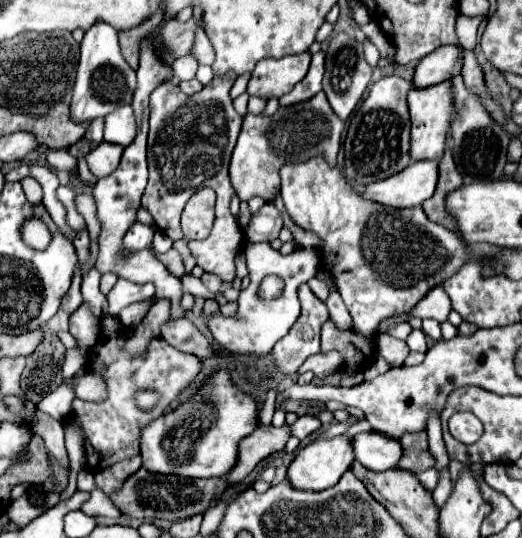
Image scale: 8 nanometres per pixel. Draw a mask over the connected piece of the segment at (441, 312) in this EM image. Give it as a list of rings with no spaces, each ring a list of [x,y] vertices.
[[[438,285],[413,307],[406,321],[409,322],[413,317],[419,317],[422,320],[428,317],[428,319],[436,319],[438,323],[442,323],[448,319],[450,311],[452,311],[450,299],[444,293],[442,285]]]

